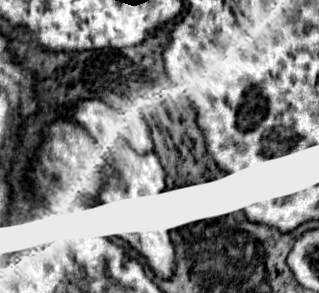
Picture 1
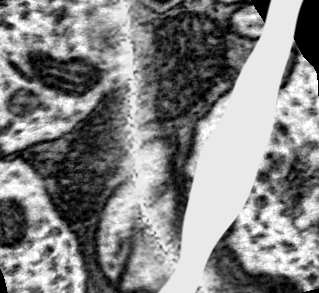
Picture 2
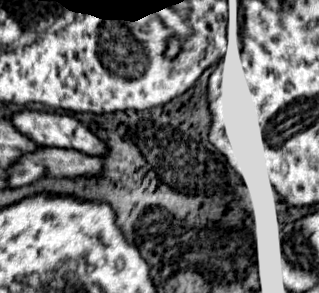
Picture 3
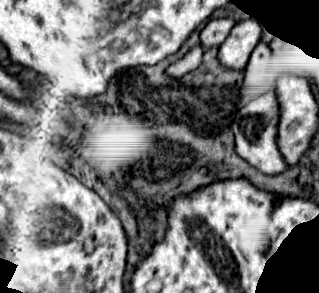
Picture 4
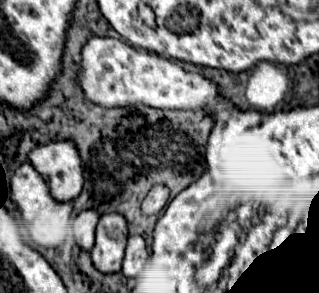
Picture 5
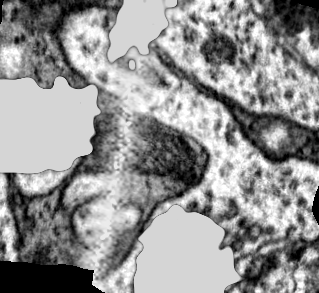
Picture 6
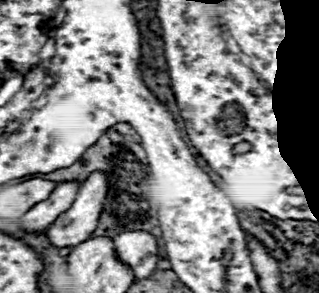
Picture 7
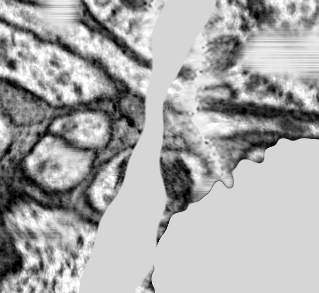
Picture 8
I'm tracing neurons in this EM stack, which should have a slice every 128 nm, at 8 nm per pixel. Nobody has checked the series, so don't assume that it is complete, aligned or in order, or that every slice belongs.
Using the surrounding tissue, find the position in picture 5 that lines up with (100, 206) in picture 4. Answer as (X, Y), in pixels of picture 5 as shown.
(155, 51)

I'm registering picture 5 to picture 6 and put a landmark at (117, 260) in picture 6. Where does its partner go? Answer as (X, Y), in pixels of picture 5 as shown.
(159, 251)

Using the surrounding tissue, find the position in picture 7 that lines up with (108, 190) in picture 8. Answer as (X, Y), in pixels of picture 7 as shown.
(85, 211)

